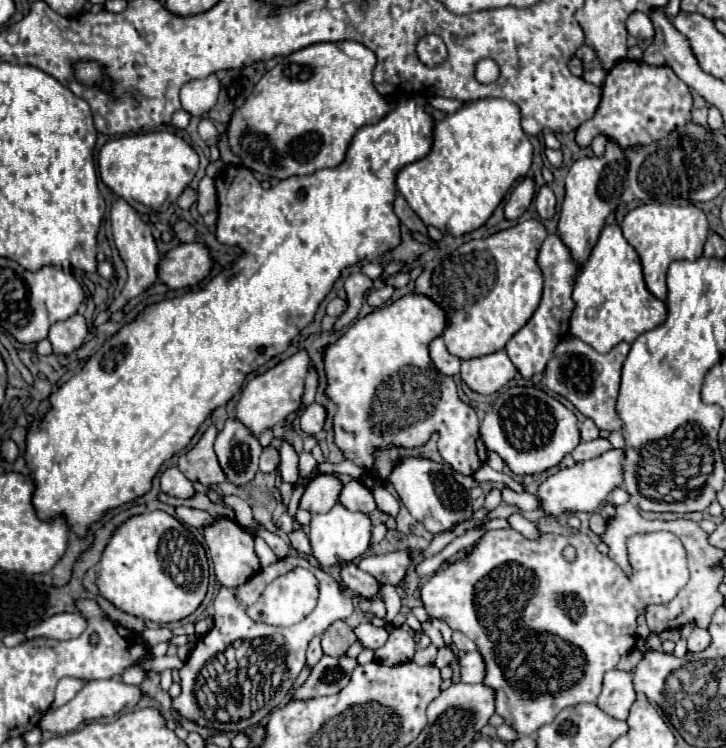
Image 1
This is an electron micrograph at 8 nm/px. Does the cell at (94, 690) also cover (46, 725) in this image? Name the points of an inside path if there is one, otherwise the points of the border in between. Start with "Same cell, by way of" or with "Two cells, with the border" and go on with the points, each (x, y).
Same cell, by way of (77, 703), (66, 721)

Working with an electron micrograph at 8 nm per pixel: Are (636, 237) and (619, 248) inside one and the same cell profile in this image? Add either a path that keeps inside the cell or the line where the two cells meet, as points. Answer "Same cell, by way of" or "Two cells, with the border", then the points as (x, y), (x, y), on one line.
Two cells, with the border (619, 223), (623, 237), (639, 254), (647, 289), (657, 299), (666, 301)

